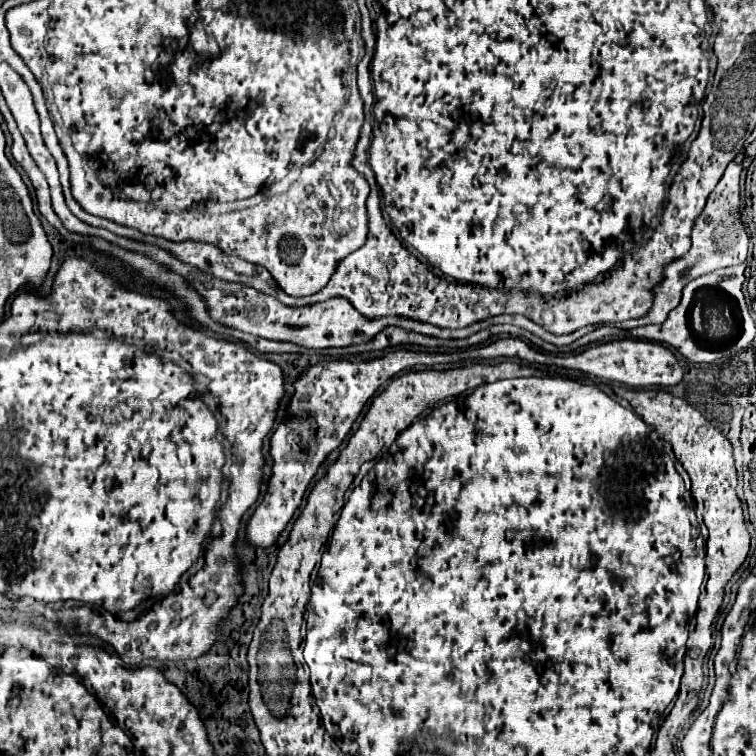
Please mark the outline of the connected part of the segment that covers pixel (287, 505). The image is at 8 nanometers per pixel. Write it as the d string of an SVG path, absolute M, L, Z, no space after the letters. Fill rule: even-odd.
M394 351L382 359L368 363L348 363L348 361L330 361L310 367L296 383L296 393L288 407L288 417L278 425L270 441L270 455L274 459L274 475L268 481L268 491L254 511L248 523L248 541L254 547L270 547L276 543L282 529L292 519L294 511L300 507L304 491L310 479L316 475L316 469L322 461L340 447L366 401L396 373L412 369L414 365L430 365L430 355L412 353L412 351ZM296 441L300 451L292 451Z

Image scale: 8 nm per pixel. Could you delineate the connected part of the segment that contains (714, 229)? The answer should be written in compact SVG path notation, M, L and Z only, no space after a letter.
M698 217L696 225L692 229L692 249L682 259L676 259L674 263L666 265L666 269L664 269L666 279L654 289L656 299L654 299L654 307L650 309L650 313L642 319L622 321L616 327L628 331L628 329L642 327L642 325L664 323L668 313L680 303L680 293L688 281L700 277L700 275L706 275L714 269L720 269L720 267L740 265L746 261L746 255L748 255L748 233L746 233L746 227L742 221L708 221L708 217Z

